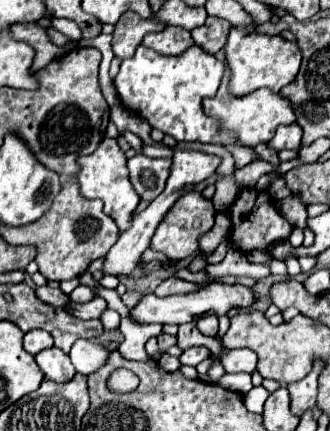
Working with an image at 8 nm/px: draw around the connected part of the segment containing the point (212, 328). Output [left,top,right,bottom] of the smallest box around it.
[197,316,217,336]

